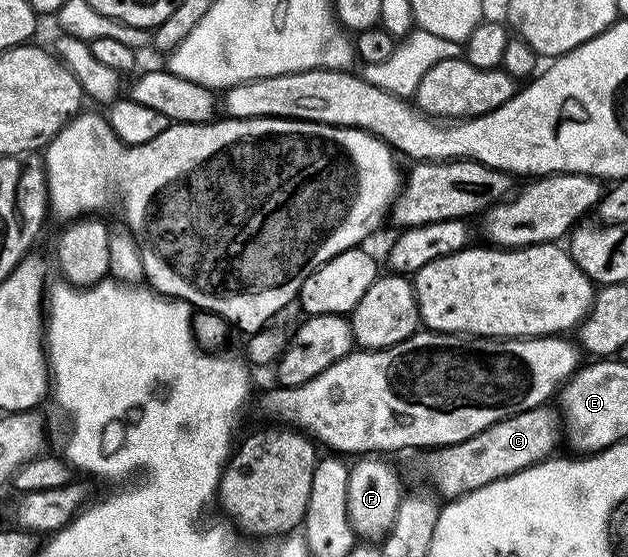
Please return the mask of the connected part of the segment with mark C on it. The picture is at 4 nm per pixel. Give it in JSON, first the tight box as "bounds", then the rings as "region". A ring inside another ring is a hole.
{"bounds":[424,404,563,499],"region":[[[548,404],[536,405],[479,431],[479,435],[471,435],[471,439],[428,450],[424,454],[425,477],[433,484],[429,484],[432,492],[442,493],[445,499],[456,499],[552,458],[557,440],[562,440],[563,425],[558,410],[549,408]]]}

